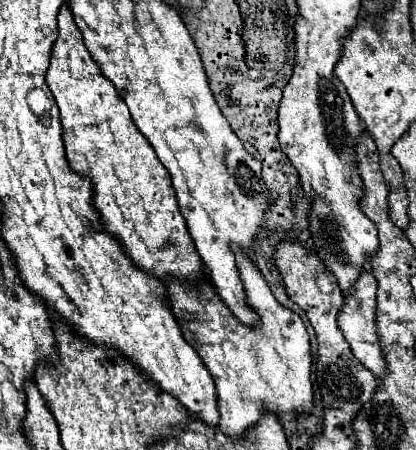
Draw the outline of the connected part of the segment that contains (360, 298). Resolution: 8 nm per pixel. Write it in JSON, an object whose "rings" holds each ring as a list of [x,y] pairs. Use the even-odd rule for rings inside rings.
{"rings":[[[362,272],[362,276],[358,278],[356,286],[354,286],[354,296],[348,296],[344,300],[344,308],[338,314],[338,326],[342,330],[342,334],[346,336],[352,354],[368,368],[372,370],[378,378],[384,378],[386,374],[390,374],[386,370],[386,360],[382,358],[382,350],[378,344],[378,328],[374,324],[374,306],[376,306],[376,292],[378,292],[378,282],[370,272]]]}

